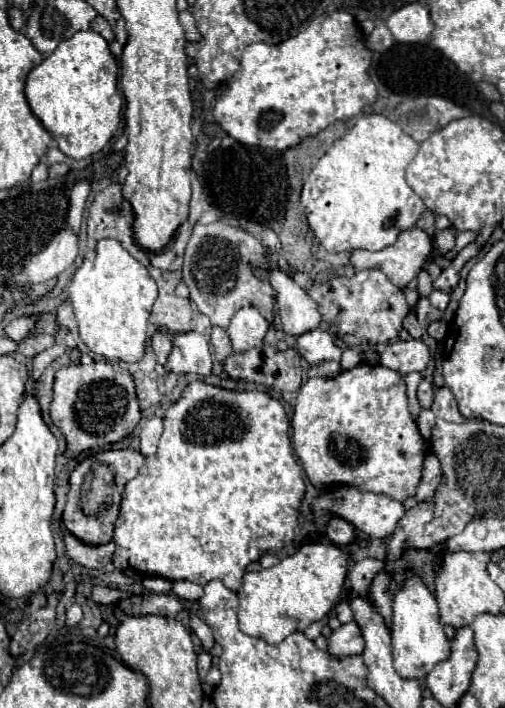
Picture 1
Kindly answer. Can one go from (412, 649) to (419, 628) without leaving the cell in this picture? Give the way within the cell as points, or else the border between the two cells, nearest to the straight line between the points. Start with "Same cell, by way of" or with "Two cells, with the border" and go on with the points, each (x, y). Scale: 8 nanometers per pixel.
Same cell, by way of (413, 638)

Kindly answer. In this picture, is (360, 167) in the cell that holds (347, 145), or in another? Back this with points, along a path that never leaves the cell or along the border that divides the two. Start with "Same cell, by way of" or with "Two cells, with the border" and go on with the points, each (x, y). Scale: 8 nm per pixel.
Same cell, by way of (351, 157)

